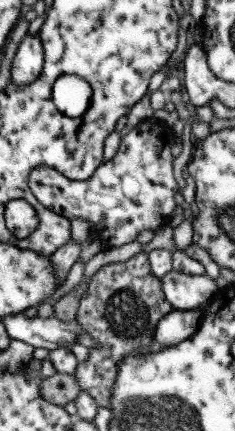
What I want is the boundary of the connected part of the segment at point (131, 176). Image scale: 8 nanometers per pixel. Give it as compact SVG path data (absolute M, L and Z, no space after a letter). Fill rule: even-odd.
M151 123L149 131L139 129L129 130L120 140L119 151L110 161L101 164L93 175L85 181L73 181L65 174L46 165L38 165L29 174L27 188L37 198L43 207L52 210L57 215L68 220L82 217L91 221L90 231L99 235L99 243L103 250L113 247L121 247L125 243L131 243L137 239L139 233L151 229L156 232L169 225L177 207L175 193L180 191L179 185L173 176L173 161L171 146L176 141L176 136L171 127L165 127L165 123Z

